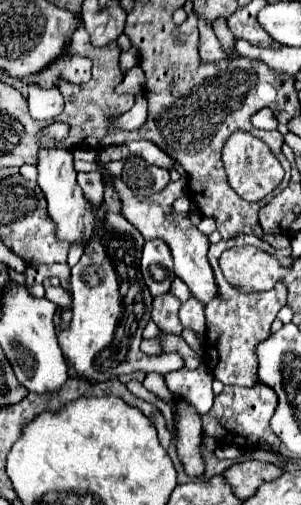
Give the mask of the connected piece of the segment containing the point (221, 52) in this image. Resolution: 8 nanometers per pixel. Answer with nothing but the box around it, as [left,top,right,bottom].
[198,16,238,62]

